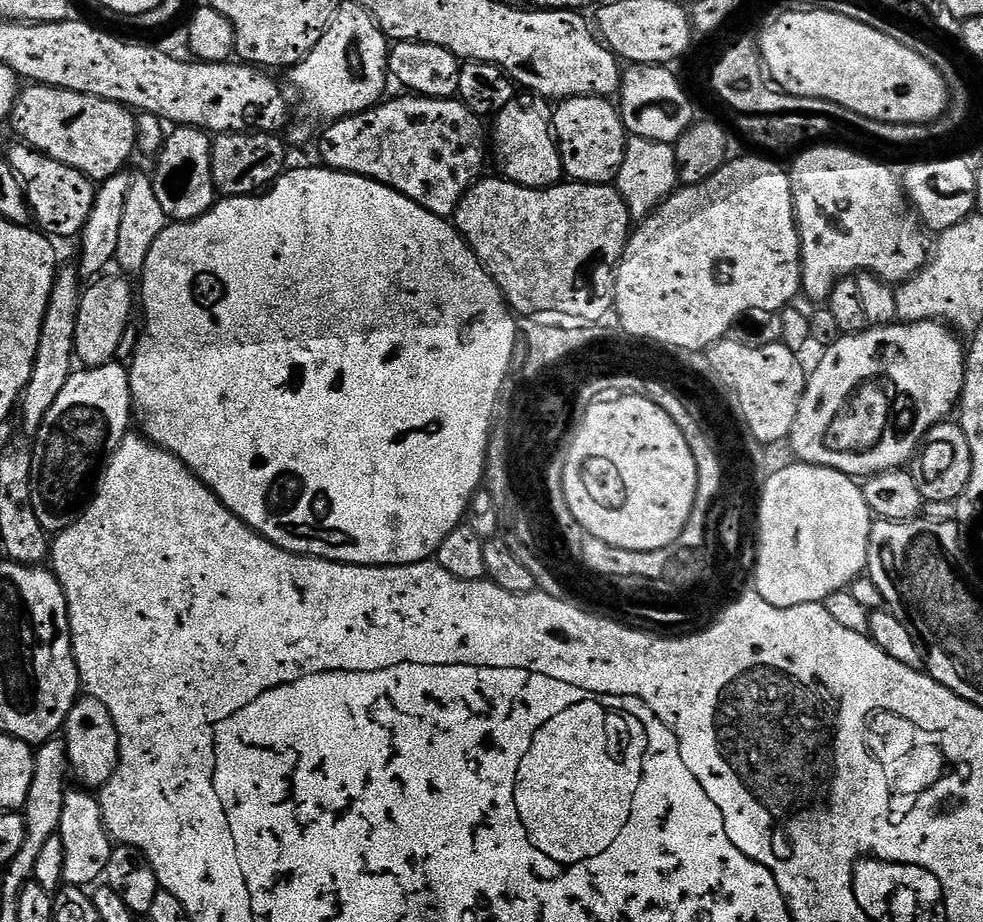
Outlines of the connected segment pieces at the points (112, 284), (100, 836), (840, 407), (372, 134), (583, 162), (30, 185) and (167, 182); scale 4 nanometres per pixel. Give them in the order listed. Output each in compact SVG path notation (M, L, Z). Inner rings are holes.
M105 275L83 289L80 305L78 306L78 330L76 331L76 359L85 368L97 368L103 364L111 364L116 360L116 351L122 342L122 334L126 326L133 319L132 316L132 296L134 300L134 288L127 284L123 275Z
M83 786L69 787L64 793L62 822L58 834L62 838L62 846L66 849L66 863L62 866L64 884L68 886L95 885L103 877L114 847L114 841L109 836L108 827L102 818L100 797L95 791Z
M923 320L922 322L914 322L913 324L887 324L885 328L877 328L875 326L865 327L865 332L856 332L853 336L848 334L841 335L838 342L834 342L834 346L823 349L820 361L816 364L816 369L811 369L810 375L807 377L804 385L804 393L802 394L802 402L798 406L798 418L794 418L794 426L792 433L789 434L786 441L787 447L792 447L792 452L797 461L801 464L817 464L823 468L833 468L839 472L843 472L848 478L867 478L877 476L883 472L894 472L905 467L904 464L908 459L915 457L919 453L923 443L924 436L930 431L935 424L943 424L949 419L948 416L957 411L960 396L964 393L964 365L966 363L965 345L960 345L961 337L949 325L939 320Z
M400 94L397 100L385 99L376 105L375 108L367 108L365 112L359 112L356 115L350 115L344 119L335 120L329 123L324 133L319 133L318 142L320 140L320 156L323 167L333 168L335 172L349 172L355 176L365 176L367 180L377 180L379 184L385 184L388 188L393 188L395 192L400 192L406 198L410 198L418 206L422 206L426 210L430 210L430 214L435 216L451 217L455 213L456 208L460 204L460 199L472 188L477 180L481 179L484 168L484 144L486 148L486 124L481 117L474 114L474 110L470 110L458 98L449 98L447 100L436 100L432 96L418 96L415 94Z
M572 96L557 108L560 109L551 113L552 131L556 133L556 145L560 148L565 177L569 181L582 184L606 184L615 181L630 139L624 131L624 119L620 117L617 105L603 96Z
M15 143L9 146L6 159L24 186L35 227L49 238L79 237L90 218L90 212L94 210L97 185L86 174L74 170L74 166L66 166L66 162L44 156L29 144Z
M176 126L167 133L164 148L154 162L156 173L152 172L150 177L169 221L196 220L216 205L218 193L210 166L212 141L213 137L199 128Z

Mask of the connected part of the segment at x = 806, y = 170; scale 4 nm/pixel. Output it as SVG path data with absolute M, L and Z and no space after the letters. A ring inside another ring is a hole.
M812 146L807 150L801 151L800 156L793 162L790 167L790 175L792 178L792 201L796 207L796 229L800 235L800 286L803 295L809 296L812 300L820 300L816 302L824 302L828 295L836 288L836 283L843 276L849 278L855 277L862 272L871 272L874 276L879 276L881 280L893 285L899 286L912 276L918 275L928 263L930 255L930 240L926 235L925 229L922 227L921 221L910 211L909 201L906 199L904 186L899 175L895 176L890 169L884 164L879 164L876 160L871 160L868 156L859 156L856 152L851 152L848 148L820 148L821 146Z

